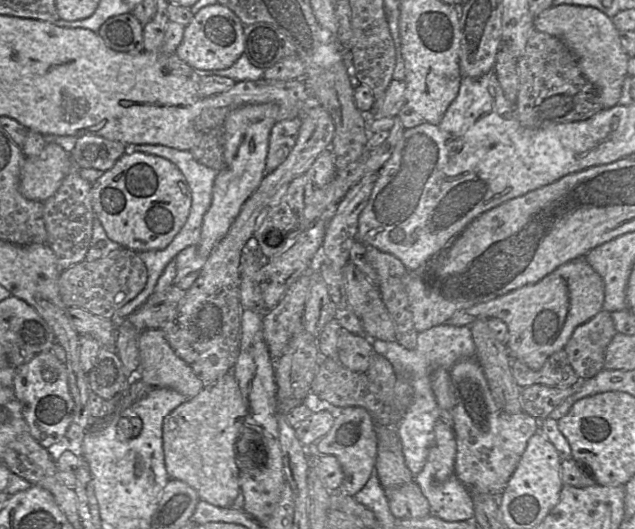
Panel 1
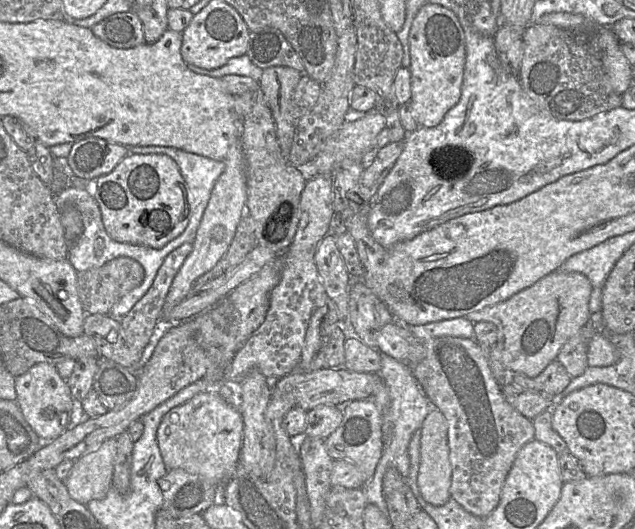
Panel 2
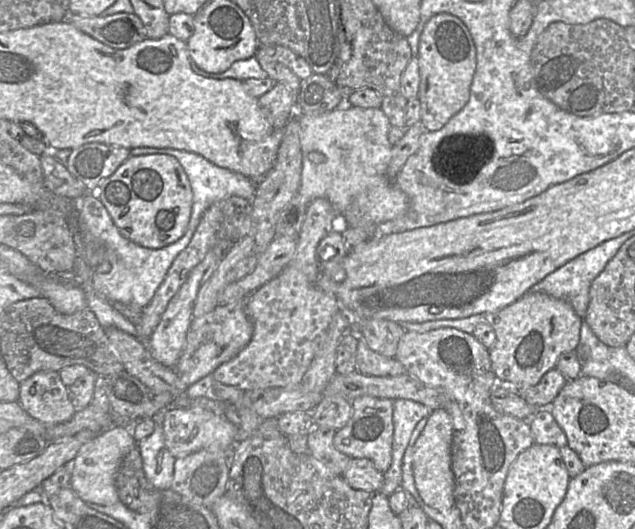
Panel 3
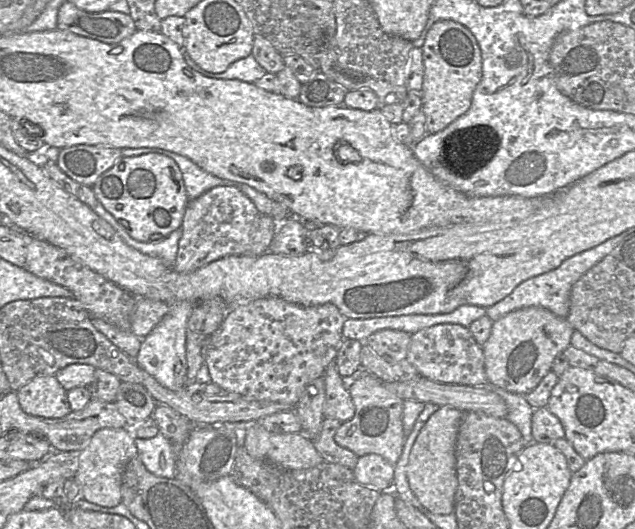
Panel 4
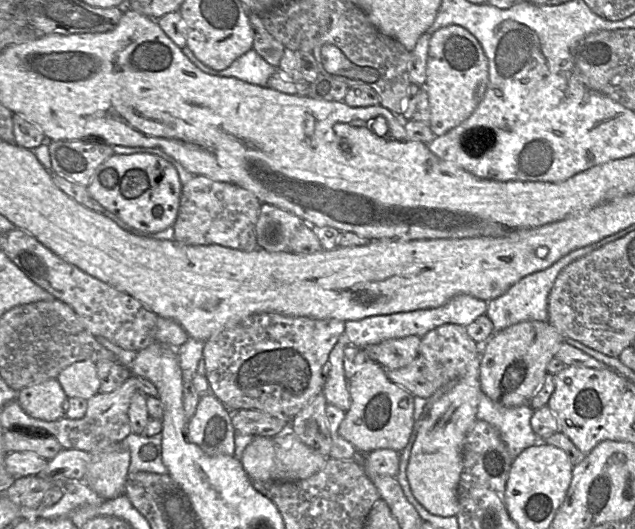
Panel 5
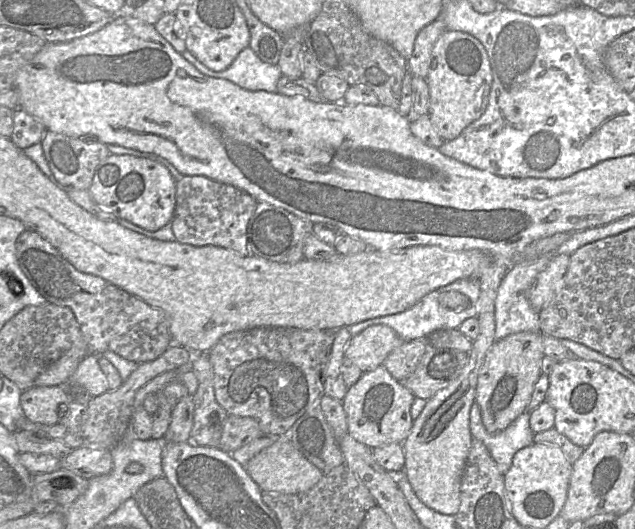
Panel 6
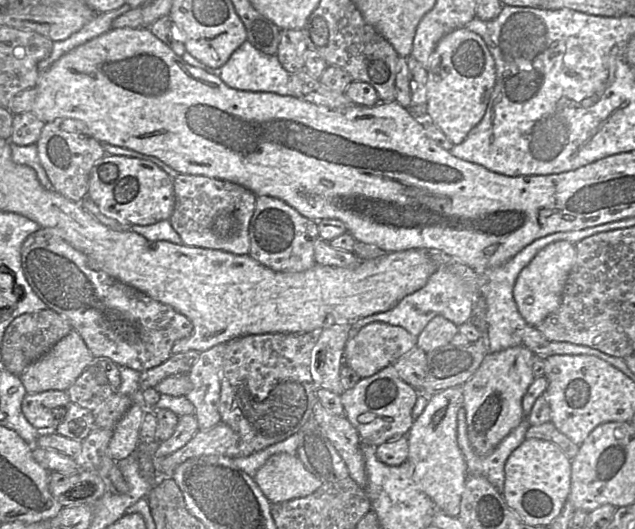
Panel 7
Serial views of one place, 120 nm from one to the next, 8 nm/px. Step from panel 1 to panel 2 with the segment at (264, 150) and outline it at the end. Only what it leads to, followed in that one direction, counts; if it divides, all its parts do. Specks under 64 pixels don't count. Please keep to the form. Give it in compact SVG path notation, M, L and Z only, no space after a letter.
M240 141L238 144L231 146L227 157L224 159L224 164L224 171L215 182L210 200L203 213L196 237L193 241L193 249L173 280L167 295L164 305L164 319L190 293L199 278L212 270L223 258L246 212L248 193L245 157Z

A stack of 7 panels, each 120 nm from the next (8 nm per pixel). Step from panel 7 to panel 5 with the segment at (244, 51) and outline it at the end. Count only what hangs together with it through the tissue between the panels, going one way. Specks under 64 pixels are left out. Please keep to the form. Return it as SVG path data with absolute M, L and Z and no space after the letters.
M181 49L187 59L205 74L217 77L234 77L245 83L265 87L276 68L265 62L254 50L250 49L238 57L228 68L216 71L202 64L189 50Z

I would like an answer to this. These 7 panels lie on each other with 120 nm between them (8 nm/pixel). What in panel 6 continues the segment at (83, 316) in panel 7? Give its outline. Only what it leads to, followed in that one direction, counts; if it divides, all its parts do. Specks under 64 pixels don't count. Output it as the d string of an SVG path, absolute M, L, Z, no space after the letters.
M26 229L18 236L16 257L31 284L49 303L72 310L91 354L112 351L141 364L157 359L172 344L170 321L162 310L99 276L78 271L37 231Z

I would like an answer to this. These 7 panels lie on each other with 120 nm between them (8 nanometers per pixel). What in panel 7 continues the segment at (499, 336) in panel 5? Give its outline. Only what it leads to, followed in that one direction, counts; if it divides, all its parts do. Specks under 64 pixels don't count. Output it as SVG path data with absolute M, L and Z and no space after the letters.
M523 344L489 352L472 377L462 385L467 435L476 454L489 454L523 420L522 398L535 379L533 355Z

